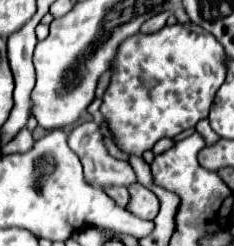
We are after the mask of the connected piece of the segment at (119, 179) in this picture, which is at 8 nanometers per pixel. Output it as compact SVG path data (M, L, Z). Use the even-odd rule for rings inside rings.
M86 122L78 126L76 132L70 132L68 144L80 158L84 166L84 178L88 184L96 188L112 188L112 186L128 188L136 184L136 174L132 166L108 154L104 136L96 122Z

